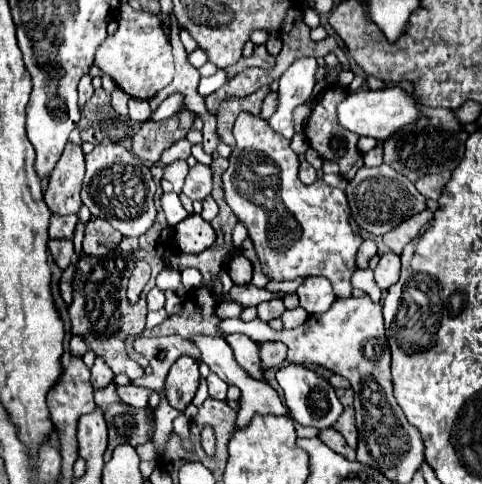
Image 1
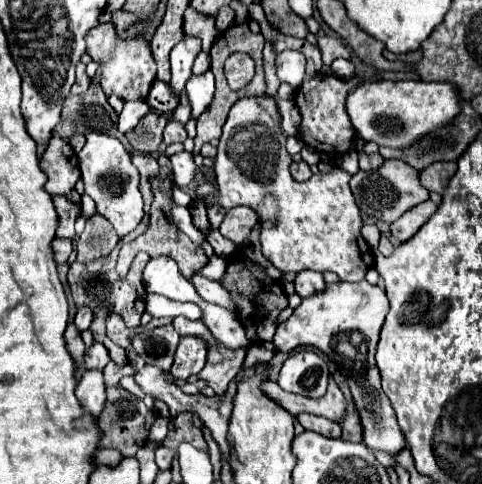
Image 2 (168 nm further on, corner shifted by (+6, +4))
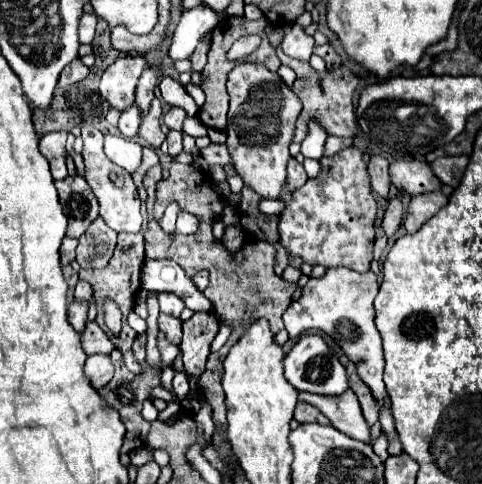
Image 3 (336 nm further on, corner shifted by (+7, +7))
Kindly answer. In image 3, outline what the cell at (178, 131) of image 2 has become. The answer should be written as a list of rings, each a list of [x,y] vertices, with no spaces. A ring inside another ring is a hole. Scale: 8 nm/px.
[[[173,106],[173,108],[165,114],[165,124],[167,124],[171,130],[181,130],[183,120],[185,120],[185,110],[183,110],[183,108]]]

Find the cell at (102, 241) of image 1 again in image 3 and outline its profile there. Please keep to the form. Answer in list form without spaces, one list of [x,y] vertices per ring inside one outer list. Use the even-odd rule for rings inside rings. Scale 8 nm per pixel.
[[[97,218],[79,238],[77,262],[81,264],[81,268],[105,268],[113,256],[115,244],[117,234],[105,224],[105,220]]]

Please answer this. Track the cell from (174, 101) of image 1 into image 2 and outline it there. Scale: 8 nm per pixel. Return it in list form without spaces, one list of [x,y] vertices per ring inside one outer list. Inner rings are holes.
[[[184,37],[170,53],[170,63],[172,63],[172,79],[170,79],[170,89],[174,95],[182,95],[190,75],[192,75],[192,63],[196,55],[202,51],[202,41],[198,37]]]

